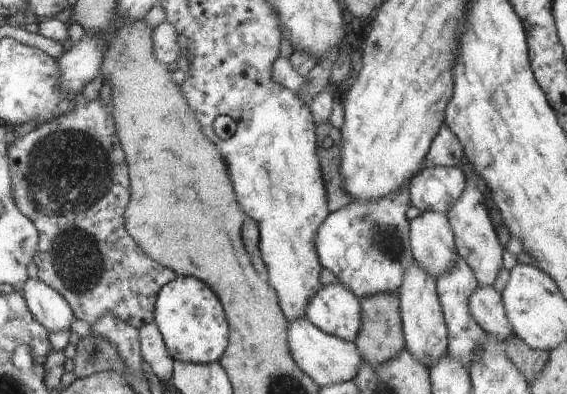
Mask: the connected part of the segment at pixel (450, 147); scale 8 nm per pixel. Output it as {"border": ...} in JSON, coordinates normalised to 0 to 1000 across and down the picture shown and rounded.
{"border":[[[783,315],[767,348],[744,426],[750,421],[811,421],[818,406],[820,393],[810,353]]]}

